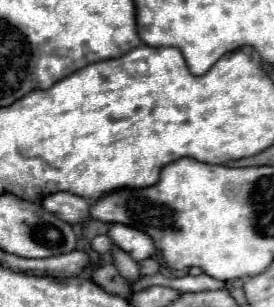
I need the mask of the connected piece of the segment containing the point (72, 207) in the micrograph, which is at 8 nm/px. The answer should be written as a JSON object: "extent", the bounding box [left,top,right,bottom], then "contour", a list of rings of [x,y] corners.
{"extent":[38,191,90,223],"contour":[[[68,191],[48,193],[38,199],[38,205],[42,205],[44,211],[54,213],[58,219],[66,223],[80,223],[88,219],[88,209],[90,209],[90,203],[84,197],[78,197]]]}

